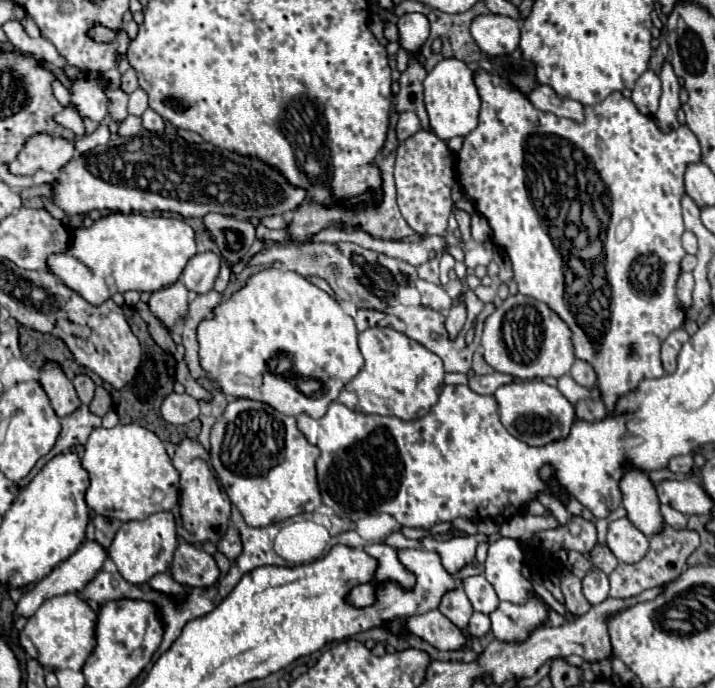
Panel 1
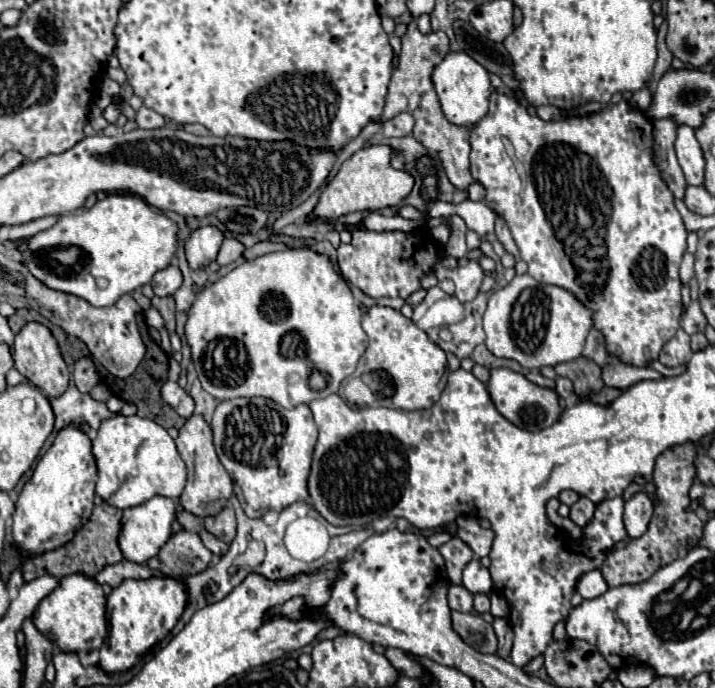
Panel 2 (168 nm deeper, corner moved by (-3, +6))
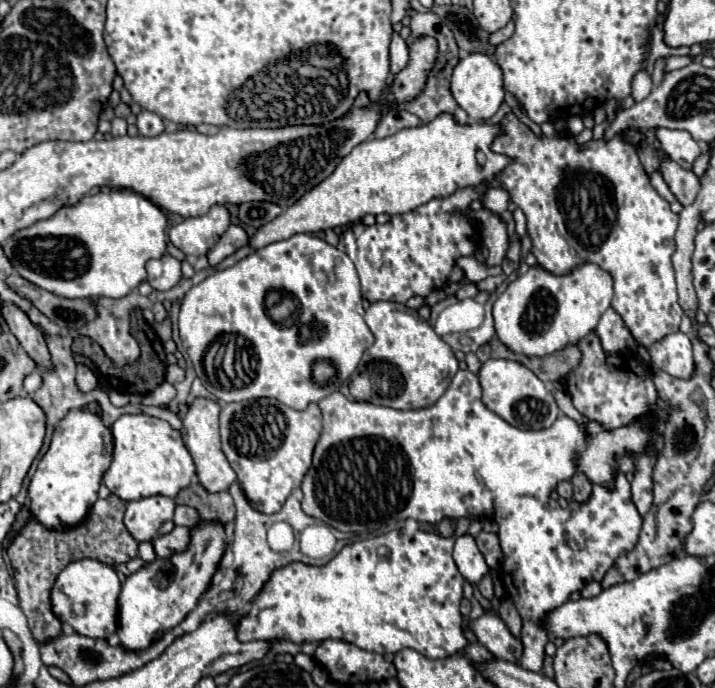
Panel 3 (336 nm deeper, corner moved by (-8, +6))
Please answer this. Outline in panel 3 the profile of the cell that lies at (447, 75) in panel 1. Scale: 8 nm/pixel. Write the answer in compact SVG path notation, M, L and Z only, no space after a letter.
M468 54L464 56L454 72L452 72L452 84L450 84L452 96L458 102L460 108L466 110L466 114L470 116L470 120L478 122L478 120L488 120L492 118L502 100L504 100L504 88L502 88L502 72L500 66L490 58L490 56L480 56L480 54Z

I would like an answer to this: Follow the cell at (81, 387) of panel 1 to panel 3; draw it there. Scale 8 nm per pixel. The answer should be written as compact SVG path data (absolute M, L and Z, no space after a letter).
M80 364L78 366L78 374L76 374L76 384L78 384L78 388L82 392L90 392L90 390L94 390L98 386L98 380L96 380L94 372L88 366Z

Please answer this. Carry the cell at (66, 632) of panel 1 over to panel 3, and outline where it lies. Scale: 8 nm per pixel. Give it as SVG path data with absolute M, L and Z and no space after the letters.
M76 560L60 572L56 584L50 594L52 612L60 618L62 624L72 626L78 634L88 638L102 638L108 640L112 632L118 628L118 594L120 594L120 580L112 566L100 564L98 560Z

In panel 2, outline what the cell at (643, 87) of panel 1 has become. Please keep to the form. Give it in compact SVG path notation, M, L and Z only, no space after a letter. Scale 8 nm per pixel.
M641 88L641 90L633 92L629 104L631 104L633 108L637 108L637 110L645 110L645 108L651 104L651 96L653 96L653 94L651 94L649 88Z

